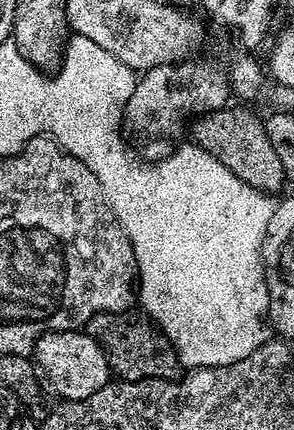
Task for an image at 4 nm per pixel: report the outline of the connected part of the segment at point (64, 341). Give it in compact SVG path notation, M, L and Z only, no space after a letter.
M85 330L48 332L37 339L37 344L31 353L32 359L35 361L36 367L43 373L47 384L47 379L49 379L50 386L62 396L60 398L62 401L72 402L91 398L91 394L95 394L95 390L103 390L103 386L110 383L109 360L108 358L101 360L105 352L103 350L97 352L101 345L93 348L93 344L89 344L91 339L92 336Z

